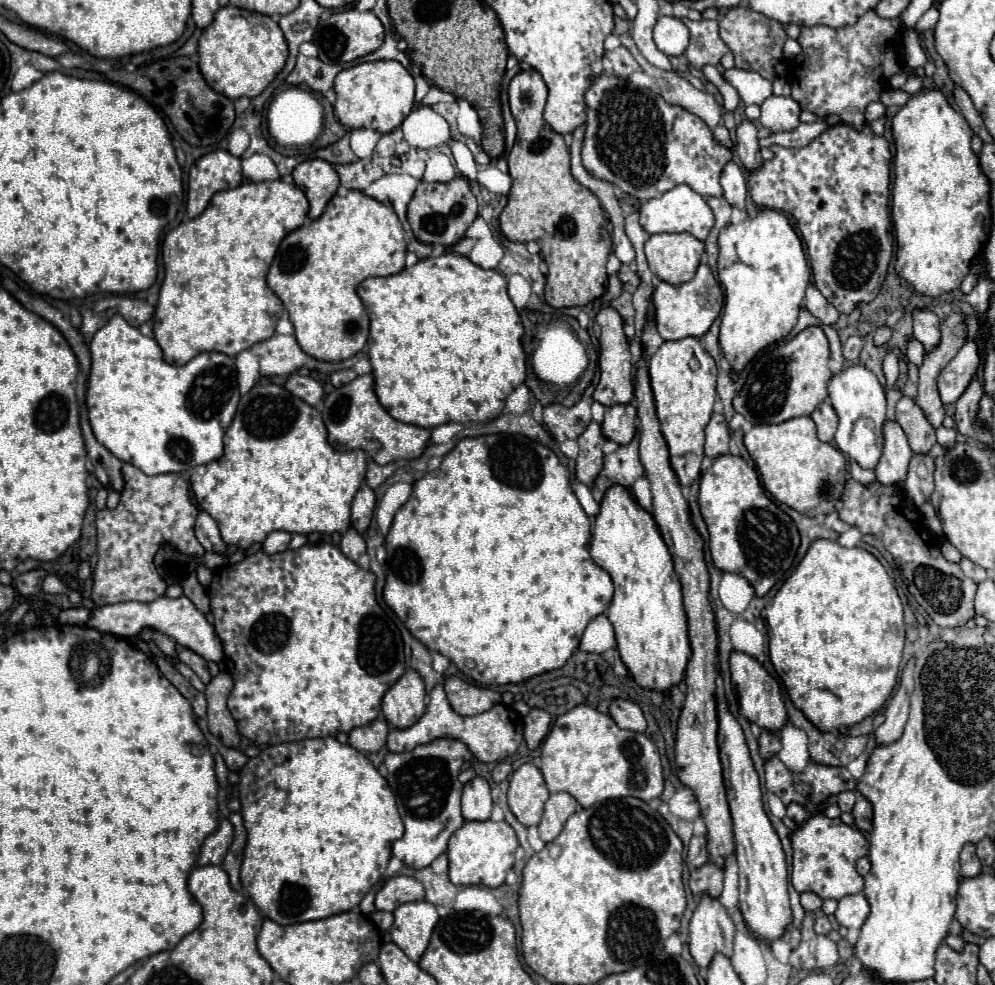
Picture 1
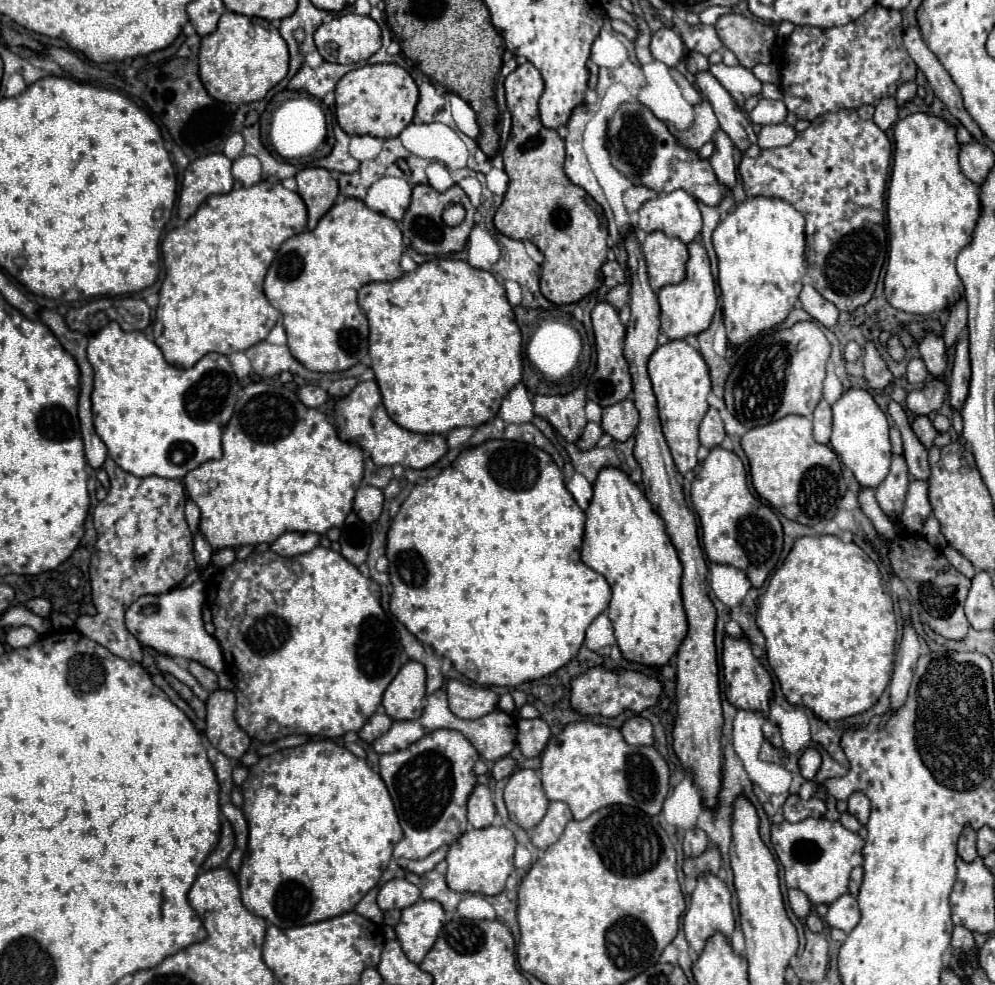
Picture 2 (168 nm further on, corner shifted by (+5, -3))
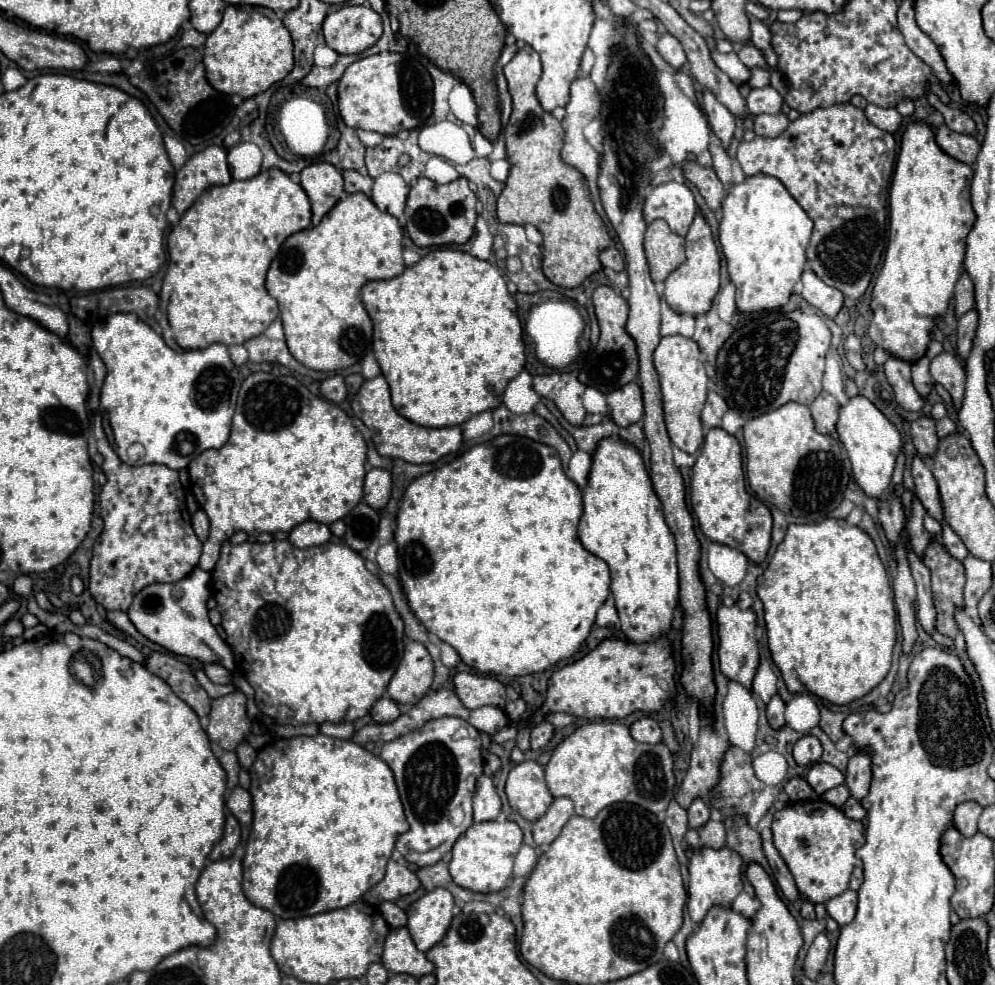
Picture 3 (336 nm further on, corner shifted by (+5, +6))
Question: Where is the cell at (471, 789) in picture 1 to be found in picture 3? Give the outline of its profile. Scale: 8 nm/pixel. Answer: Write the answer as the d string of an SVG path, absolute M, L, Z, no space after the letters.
M481 775L477 779L475 795L473 795L473 819L475 821L491 821L497 819L501 811L501 799L495 791L491 777Z

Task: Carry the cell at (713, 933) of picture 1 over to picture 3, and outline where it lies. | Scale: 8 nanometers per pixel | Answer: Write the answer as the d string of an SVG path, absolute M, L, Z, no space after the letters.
M723 847L719 851L715 849L699 849L693 851L693 857L689 861L689 901L687 911L691 919L699 925L707 911L711 907L725 907L729 909L735 901L735 897L743 891L743 879L741 879L741 857L729 849Z

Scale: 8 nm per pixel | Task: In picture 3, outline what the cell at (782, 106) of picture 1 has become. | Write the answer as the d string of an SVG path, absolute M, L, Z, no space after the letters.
M761 87L761 89L751 89L747 97L747 107L751 115L761 115L761 113L779 113L783 105L783 97L779 95L777 89Z

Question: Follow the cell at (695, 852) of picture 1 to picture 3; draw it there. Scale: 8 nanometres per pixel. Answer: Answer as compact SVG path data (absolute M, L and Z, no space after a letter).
M695 799L691 803L691 807L687 809L687 813L689 813L689 827L691 829L701 829L709 821L709 817L711 817L709 811L711 811L711 807L705 801Z

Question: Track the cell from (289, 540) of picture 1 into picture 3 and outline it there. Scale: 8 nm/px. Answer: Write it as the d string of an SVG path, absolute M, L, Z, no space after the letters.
M301 523L299 527L291 529L289 543L299 547L299 549L307 549L307 547L327 543L329 537L331 537L331 531L327 525L323 525L323 523Z

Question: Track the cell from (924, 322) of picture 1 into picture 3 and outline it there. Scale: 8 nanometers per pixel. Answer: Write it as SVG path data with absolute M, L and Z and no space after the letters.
M943 351L935 359L931 359L931 377L935 383L941 383L951 393L953 403L959 409L965 391L965 369L957 355Z

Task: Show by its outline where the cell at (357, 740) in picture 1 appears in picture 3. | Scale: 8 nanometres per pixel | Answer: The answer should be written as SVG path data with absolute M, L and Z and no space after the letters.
M381 697L381 699L373 705L373 709L371 709L371 719L373 719L375 723L391 723L391 721L395 721L399 715L401 715L399 705L397 705L393 699L389 699L389 697Z

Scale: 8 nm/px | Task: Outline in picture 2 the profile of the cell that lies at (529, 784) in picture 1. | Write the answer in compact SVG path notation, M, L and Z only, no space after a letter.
M535 770L513 772L505 786L505 804L513 822L525 830L535 828L543 820L549 806L539 774Z

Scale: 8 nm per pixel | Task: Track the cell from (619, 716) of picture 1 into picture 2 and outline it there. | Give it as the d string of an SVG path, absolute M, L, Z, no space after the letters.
M641 716L629 718L623 724L621 734L623 734L625 742L631 746L653 746L653 726L649 720L645 720Z

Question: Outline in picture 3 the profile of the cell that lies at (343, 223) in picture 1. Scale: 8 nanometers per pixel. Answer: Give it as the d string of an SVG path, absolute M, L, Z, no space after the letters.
M363 193L341 197L317 227L297 231L285 239L269 267L267 291L279 301L287 347L299 363L315 371L337 371L351 367L371 351L373 325L361 303L361 287L371 279L391 279L403 273L401 239L399 221L387 211L379 211Z

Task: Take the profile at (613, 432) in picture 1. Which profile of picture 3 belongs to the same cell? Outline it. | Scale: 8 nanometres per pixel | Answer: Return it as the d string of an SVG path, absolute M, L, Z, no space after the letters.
M629 383L627 387L613 391L611 395L607 395L607 405L611 419L619 427L629 427L633 423L639 423L643 417L641 387L637 383Z

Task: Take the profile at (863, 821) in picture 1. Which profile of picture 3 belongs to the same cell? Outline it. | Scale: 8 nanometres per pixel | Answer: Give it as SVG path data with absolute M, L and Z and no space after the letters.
M855 753L849 759L847 773L845 773L845 785L851 791L851 797L857 801L865 799L871 785L871 759L867 753Z

